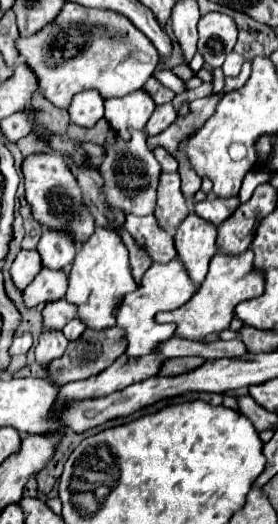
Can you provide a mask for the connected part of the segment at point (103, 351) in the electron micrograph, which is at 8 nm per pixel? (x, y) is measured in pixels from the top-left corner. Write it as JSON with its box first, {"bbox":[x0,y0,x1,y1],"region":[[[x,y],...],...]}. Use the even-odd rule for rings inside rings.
{"bbox":[46,327,126,385],"region":[[[112,327],[112,329],[104,329],[104,331],[86,329],[76,341],[68,343],[68,349],[64,351],[64,357],[58,357],[56,361],[50,361],[46,365],[48,379],[52,379],[54,385],[64,385],[64,383],[70,383],[70,381],[88,379],[88,377],[104,371],[106,367],[110,367],[124,353],[124,347],[126,347],[124,331],[120,327]]]}

